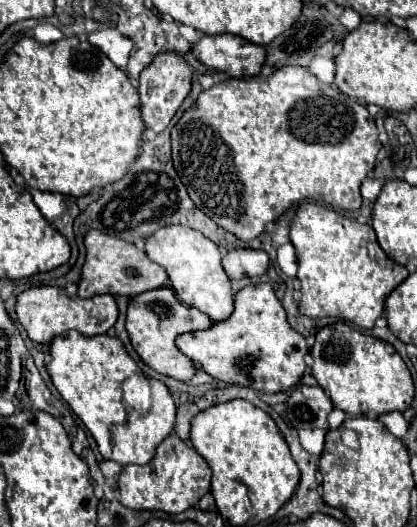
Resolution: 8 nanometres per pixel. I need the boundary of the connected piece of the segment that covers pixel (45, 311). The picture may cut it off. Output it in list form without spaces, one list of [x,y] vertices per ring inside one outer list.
[[[30,287],[16,297],[16,317],[32,341],[48,345],[54,337],[70,329],[76,329],[88,337],[108,333],[118,319],[118,307],[112,295],[96,295],[90,299],[82,299],[78,295],[70,297],[60,287]]]

